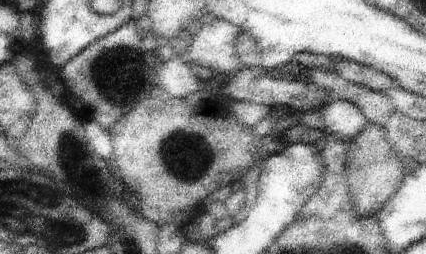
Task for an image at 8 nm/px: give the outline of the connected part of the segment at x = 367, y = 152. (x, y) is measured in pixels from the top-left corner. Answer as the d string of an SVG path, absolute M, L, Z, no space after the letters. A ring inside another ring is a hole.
M369 121L365 128L348 143L347 170L350 195L359 217L377 216L389 199L399 190L406 175L403 157L385 138L385 127Z

